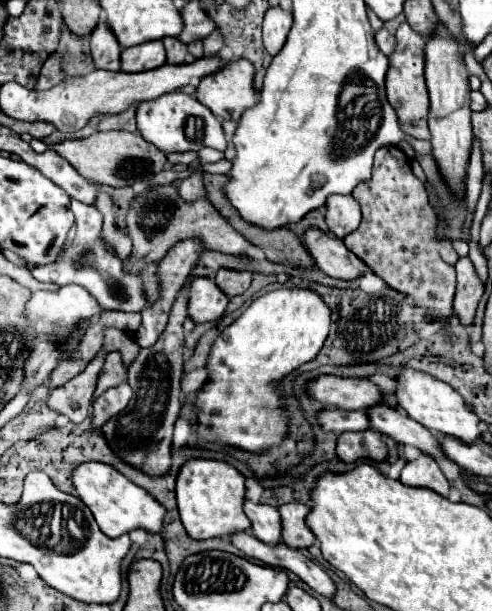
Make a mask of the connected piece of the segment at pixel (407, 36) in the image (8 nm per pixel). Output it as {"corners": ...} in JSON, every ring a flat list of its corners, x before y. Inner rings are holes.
{"corners":[[401,23,397,33,397,49,389,57,389,71,387,71,387,99,391,107,397,111,399,125,403,133,415,137,415,139,431,139,429,127,427,127,427,115,429,115,429,95,425,87,425,77,423,77,423,45,425,37,415,33,409,23]]}

